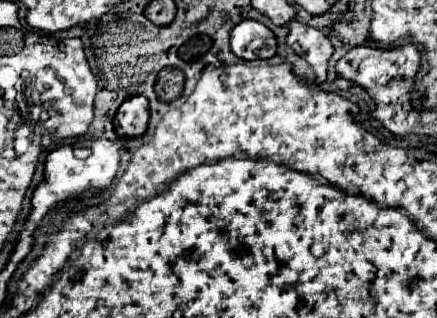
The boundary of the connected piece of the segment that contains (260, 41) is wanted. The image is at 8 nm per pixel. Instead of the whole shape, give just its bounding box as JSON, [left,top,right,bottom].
[231,20,277,60]

